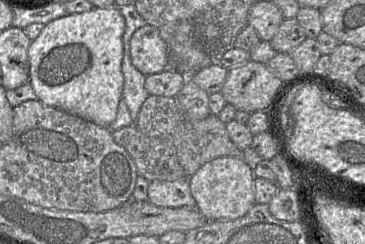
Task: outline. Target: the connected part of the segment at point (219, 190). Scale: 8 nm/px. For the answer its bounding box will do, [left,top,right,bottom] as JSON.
[189,156,255,220]

